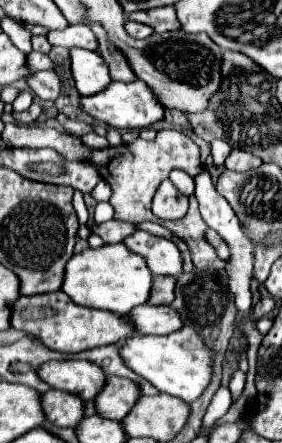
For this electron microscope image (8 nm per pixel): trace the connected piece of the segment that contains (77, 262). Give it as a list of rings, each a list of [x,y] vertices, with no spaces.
[[[120,242],[120,244],[104,244],[98,250],[86,248],[74,254],[66,264],[62,290],[70,296],[72,302],[80,306],[108,310],[122,316],[130,312],[134,306],[144,304],[148,300],[150,284],[152,284],[152,272],[144,264],[144,258],[136,256],[134,252],[128,252],[128,248]]]

